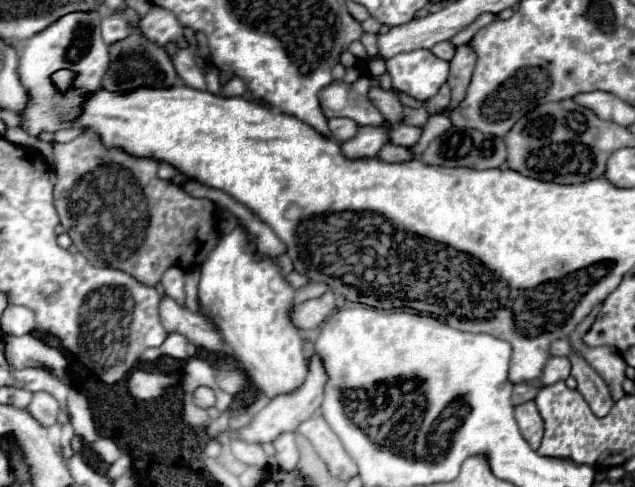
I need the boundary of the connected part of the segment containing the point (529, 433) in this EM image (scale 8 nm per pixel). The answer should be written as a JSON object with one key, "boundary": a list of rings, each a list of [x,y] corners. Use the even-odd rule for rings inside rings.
{"boundary":[[[527,401],[523,405],[517,405],[515,407],[515,419],[517,419],[517,425],[519,425],[525,441],[533,449],[539,449],[541,437],[543,437],[543,421],[541,421],[541,415],[537,413],[535,401]]]}

